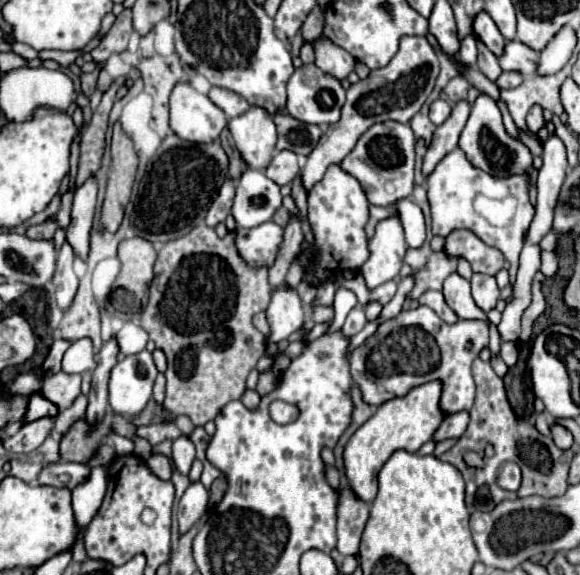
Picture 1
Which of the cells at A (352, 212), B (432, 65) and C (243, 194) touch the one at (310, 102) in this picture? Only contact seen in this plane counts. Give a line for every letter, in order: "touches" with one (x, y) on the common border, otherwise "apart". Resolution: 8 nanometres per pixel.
A: apart
B: touches (340, 110)
C: apart

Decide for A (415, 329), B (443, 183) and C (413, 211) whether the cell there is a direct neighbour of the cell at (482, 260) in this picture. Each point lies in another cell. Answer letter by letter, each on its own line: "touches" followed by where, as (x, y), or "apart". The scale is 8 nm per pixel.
A: apart
B: touches (480, 239)
C: apart

